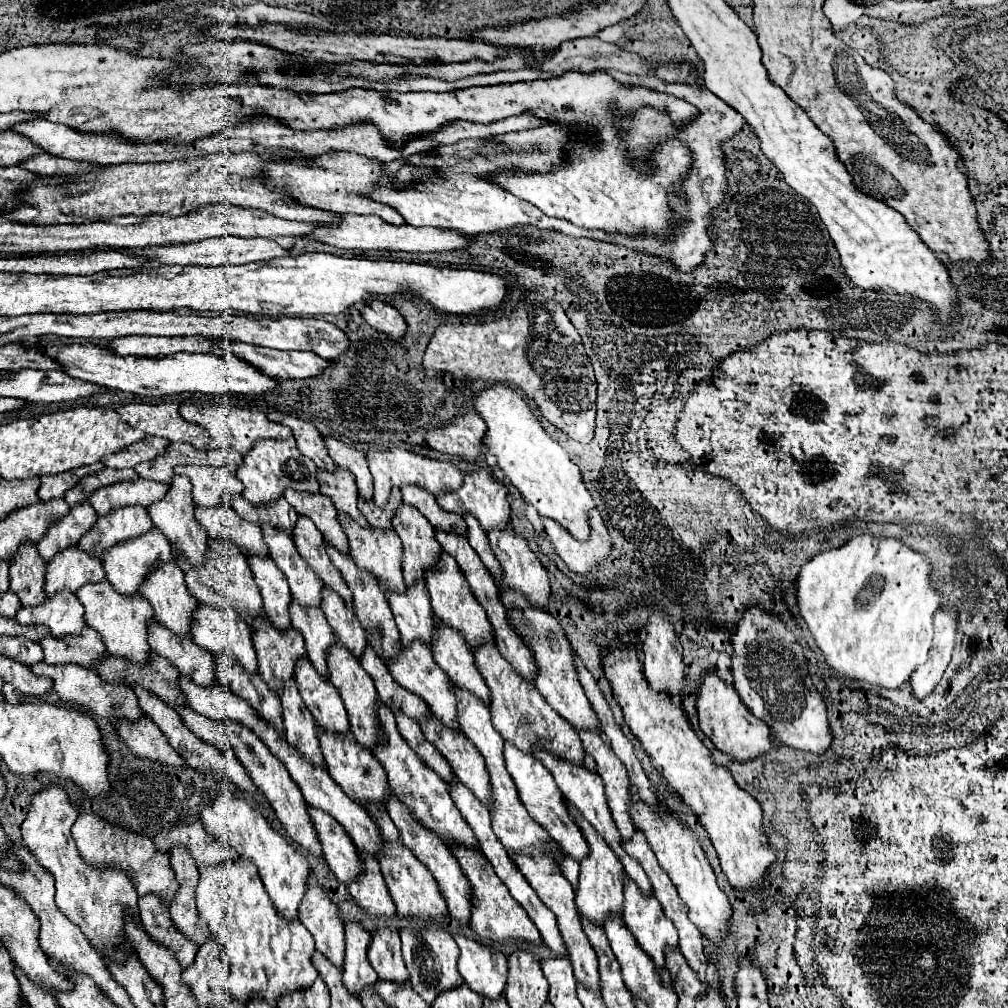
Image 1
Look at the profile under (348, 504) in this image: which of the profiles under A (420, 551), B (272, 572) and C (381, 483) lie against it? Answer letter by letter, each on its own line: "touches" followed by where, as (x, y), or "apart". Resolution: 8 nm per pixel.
A: apart
B: apart
C: apart

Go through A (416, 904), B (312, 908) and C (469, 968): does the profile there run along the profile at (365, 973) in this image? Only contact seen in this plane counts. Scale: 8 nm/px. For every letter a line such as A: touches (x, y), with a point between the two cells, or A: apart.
A: apart
B: touches (345, 945)
C: apart

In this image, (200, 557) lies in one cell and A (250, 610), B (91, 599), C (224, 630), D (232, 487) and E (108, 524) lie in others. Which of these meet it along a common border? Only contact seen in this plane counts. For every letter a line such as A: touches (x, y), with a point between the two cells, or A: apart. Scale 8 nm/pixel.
A: touches (190, 562)
B: apart
C: apart
D: touches (191, 486)
E: touches (150, 517)

